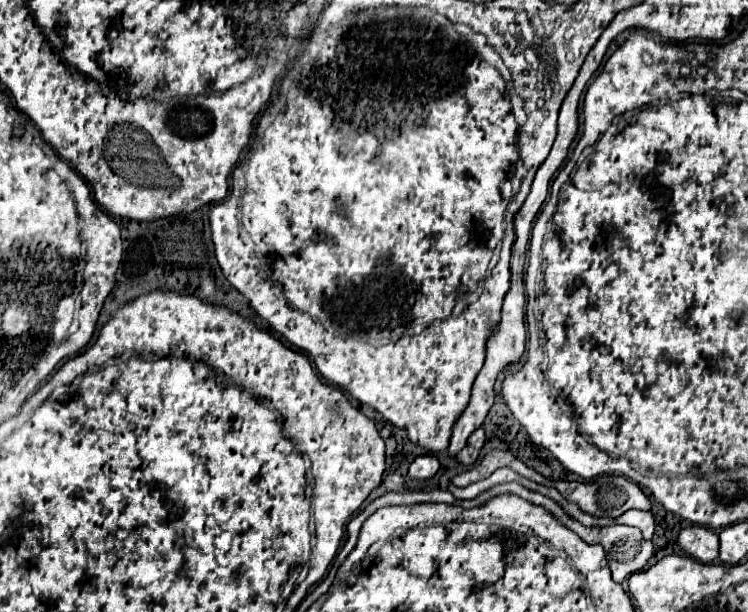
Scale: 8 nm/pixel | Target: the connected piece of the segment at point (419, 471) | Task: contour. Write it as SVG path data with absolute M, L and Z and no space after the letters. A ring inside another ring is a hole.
M422 454L410 464L408 474L416 480L428 480L438 472L438 468L440 468L440 464L438 464L438 458L434 454Z

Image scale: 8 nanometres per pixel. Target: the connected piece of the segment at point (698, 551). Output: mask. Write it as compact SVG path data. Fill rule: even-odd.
M698 524L688 526L680 532L678 544L688 556L700 562L714 562L718 558L720 544L718 544L718 534L712 528Z

